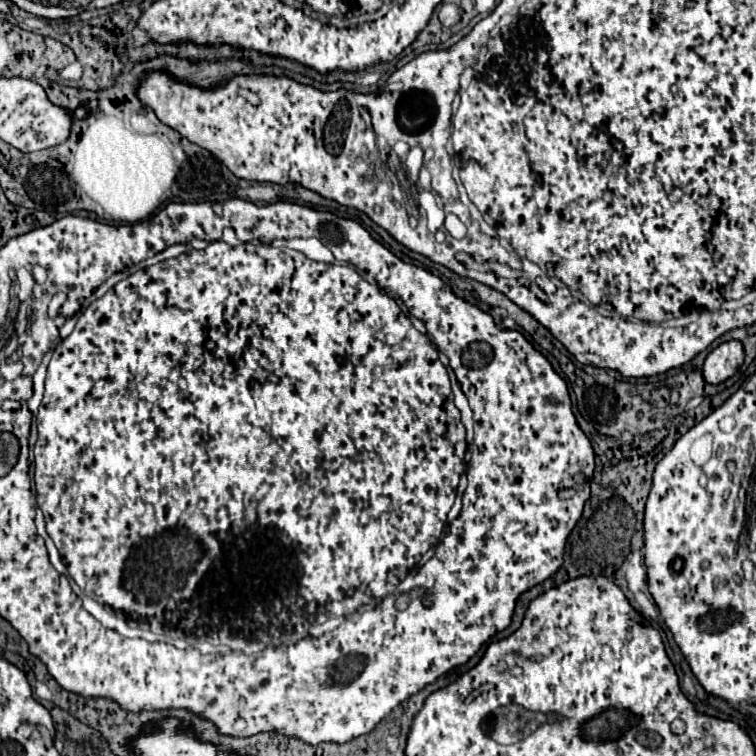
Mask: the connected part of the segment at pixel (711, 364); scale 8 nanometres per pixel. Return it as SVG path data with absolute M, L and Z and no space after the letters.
M727 341L717 345L705 359L703 379L711 385L723 383L733 377L743 363L743 345L739 341Z

